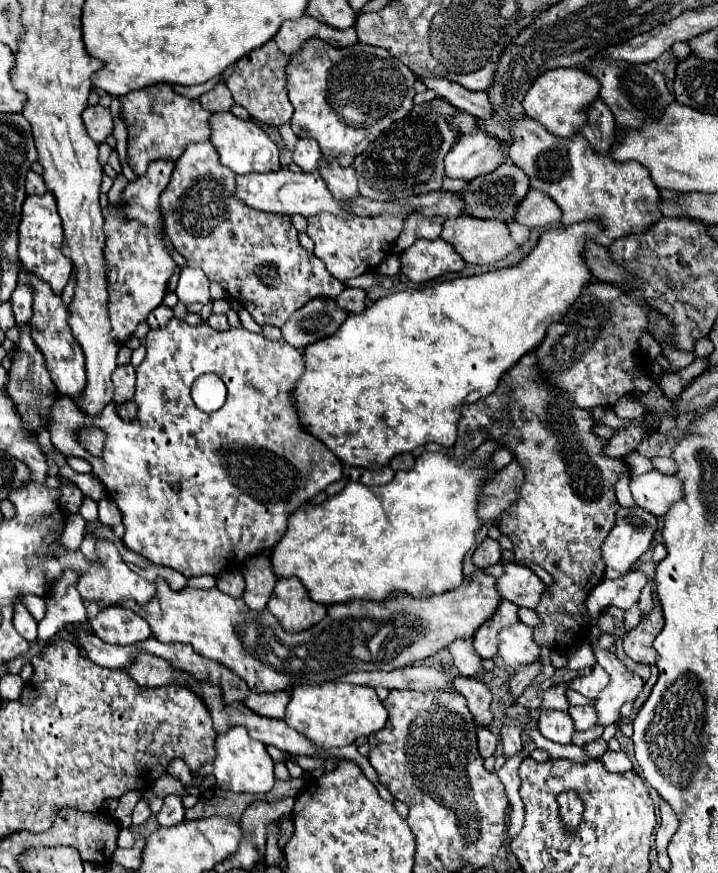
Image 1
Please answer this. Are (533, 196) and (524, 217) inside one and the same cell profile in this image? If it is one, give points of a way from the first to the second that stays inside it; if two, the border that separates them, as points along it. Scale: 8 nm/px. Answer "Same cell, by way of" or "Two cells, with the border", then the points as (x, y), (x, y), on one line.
Same cell, by way of (528, 207)

